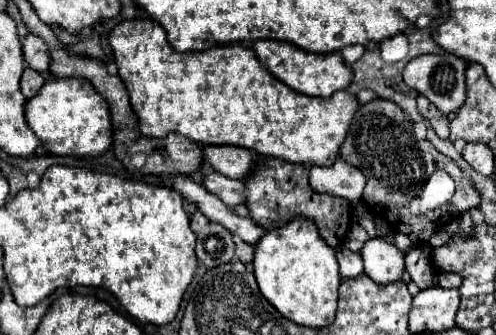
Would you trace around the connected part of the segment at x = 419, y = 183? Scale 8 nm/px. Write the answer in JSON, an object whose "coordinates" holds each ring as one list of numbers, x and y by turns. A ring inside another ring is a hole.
{"coordinates":[[374,99,370,103,360,105,350,123,348,135,340,147,340,157,364,173,366,189,362,201,366,203,368,211,386,219,396,229,402,229,404,225,404,235,408,235,412,243,428,241,430,235,444,227,448,221,478,207,480,203,480,195,474,189,474,183,460,171,460,167,446,155,436,151,436,147,432,147,430,141,416,139,412,123,404,117,402,109,386,99],[436,169,444,169,456,181,452,205,442,205,434,211,428,211,422,217,410,215,410,201,424,189,428,177]]}

